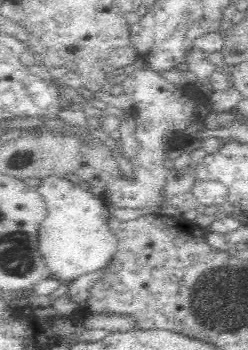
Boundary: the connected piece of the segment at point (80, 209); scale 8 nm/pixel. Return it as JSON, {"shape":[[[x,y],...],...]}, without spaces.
{"shape":[[[69,175],[43,177],[40,184],[34,187],[34,189],[44,200],[45,209],[48,211],[44,220],[40,223],[38,239],[40,253],[47,261],[51,275],[54,278],[58,278],[61,282],[67,283],[83,273],[96,271],[102,265],[106,265],[110,255],[117,249],[117,239],[111,232],[109,225],[102,220],[101,214],[105,204],[104,200],[95,197],[94,194],[87,190],[87,186],[79,183],[75,177]]]}

